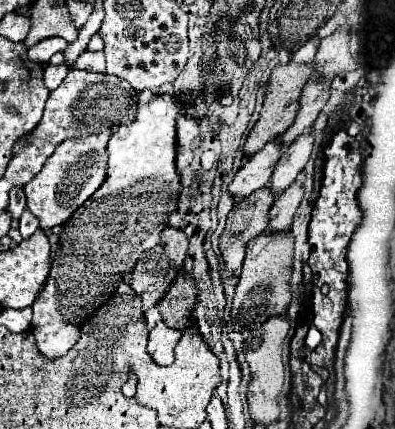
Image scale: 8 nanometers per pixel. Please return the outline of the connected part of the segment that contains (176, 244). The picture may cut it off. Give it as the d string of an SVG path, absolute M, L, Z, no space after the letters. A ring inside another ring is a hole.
M166 227L162 233L160 233L160 245L152 247L148 253L142 253L136 267L132 269L132 275L130 275L130 285L132 289L142 297L142 307L144 311L148 307L152 307L158 299L164 297L164 293L168 291L170 283L174 281L174 277L178 275L178 271L182 269L182 261L184 261L184 255L186 255L186 249L188 249L188 237L184 235L182 229L176 229L176 227Z

